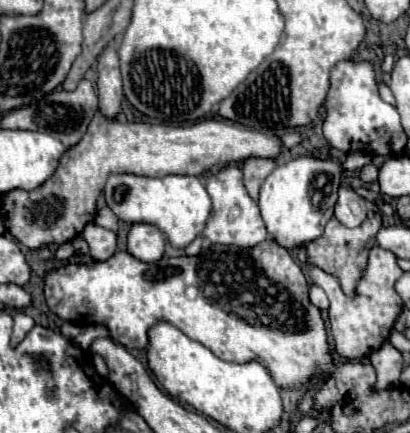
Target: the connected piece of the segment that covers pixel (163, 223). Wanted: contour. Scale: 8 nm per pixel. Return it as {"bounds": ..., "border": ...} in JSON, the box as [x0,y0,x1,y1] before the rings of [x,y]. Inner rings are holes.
{"bounds":[103,174,211,248],"border":[[[109,174],[103,190],[107,206],[127,224],[149,222],[155,224],[175,248],[185,248],[197,238],[211,212],[211,200],[197,176],[163,176],[147,178],[137,174]]]}

